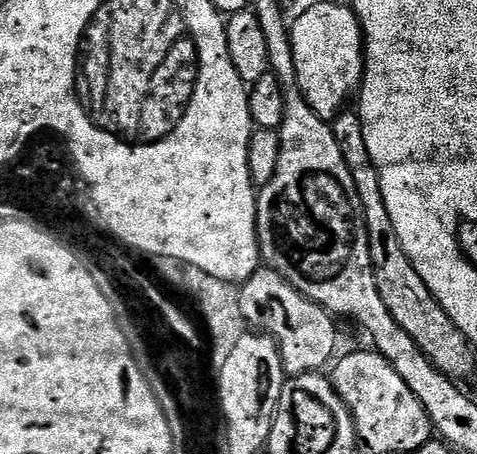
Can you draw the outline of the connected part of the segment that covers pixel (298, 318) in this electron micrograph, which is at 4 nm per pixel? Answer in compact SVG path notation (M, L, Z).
M259 268L250 276L249 281L244 283L243 294L245 298L249 297L249 306L247 302L248 325L254 331L267 334L275 339L286 375L317 372L330 365L331 359L334 357L333 349L337 346L337 326L333 323L336 322L334 315L311 299L304 298L288 280L268 268Z

